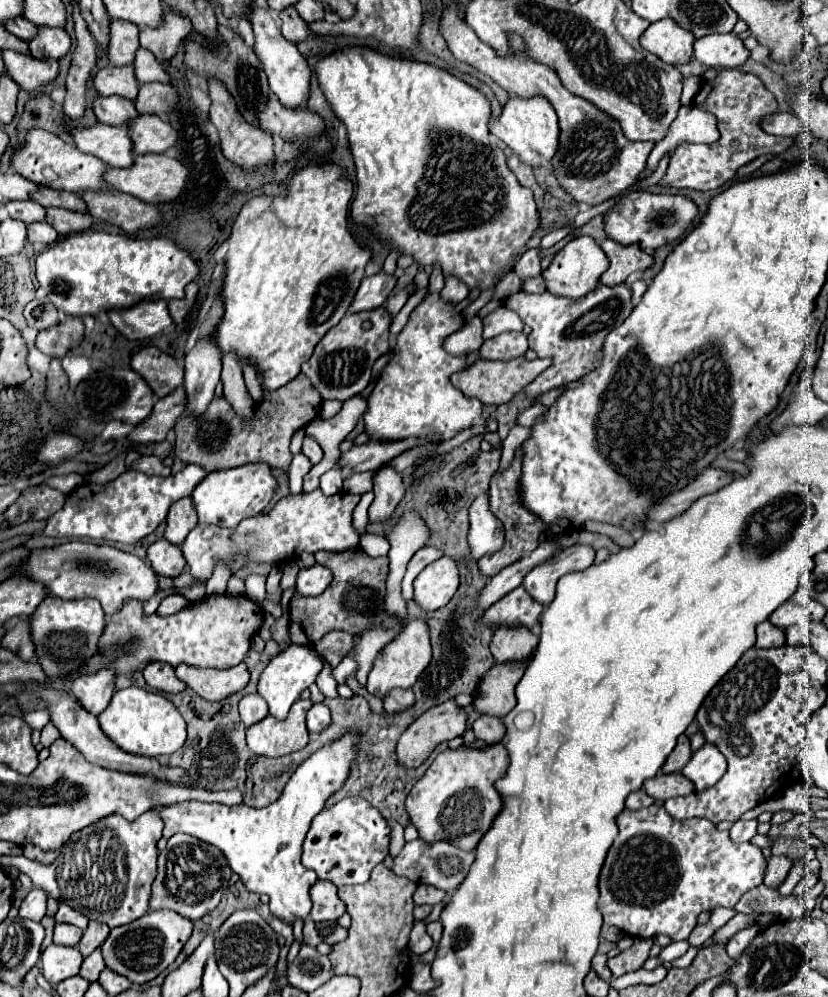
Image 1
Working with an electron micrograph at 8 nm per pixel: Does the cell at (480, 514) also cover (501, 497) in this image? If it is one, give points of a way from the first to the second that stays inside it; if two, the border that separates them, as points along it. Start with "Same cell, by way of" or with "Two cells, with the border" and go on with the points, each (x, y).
Two cells, with the border (478, 564), (483, 558), (495, 555), (505, 543), (505, 531), (502, 522), (490, 511), (488, 493)

